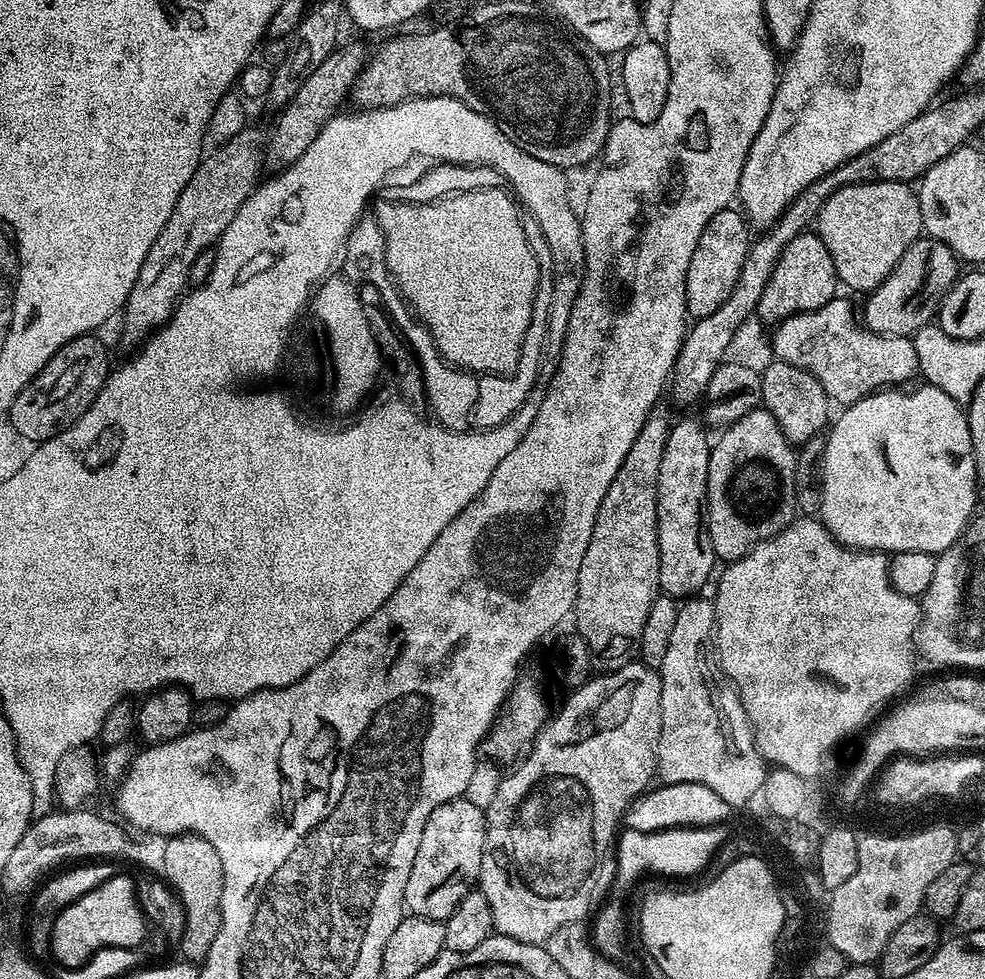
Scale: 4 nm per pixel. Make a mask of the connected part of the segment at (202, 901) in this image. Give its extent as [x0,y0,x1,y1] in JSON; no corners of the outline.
[162,832,222,962]

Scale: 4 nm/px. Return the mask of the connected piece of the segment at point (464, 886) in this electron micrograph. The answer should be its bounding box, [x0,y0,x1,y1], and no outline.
[404,799,488,922]

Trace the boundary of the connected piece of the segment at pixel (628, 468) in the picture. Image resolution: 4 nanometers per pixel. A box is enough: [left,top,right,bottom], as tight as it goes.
[574,406,670,673]

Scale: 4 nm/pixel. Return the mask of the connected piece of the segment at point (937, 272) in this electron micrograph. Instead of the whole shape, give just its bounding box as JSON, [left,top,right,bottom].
[862,238,961,336]

